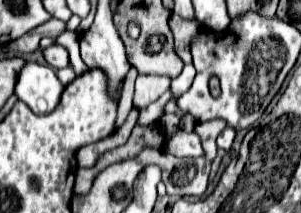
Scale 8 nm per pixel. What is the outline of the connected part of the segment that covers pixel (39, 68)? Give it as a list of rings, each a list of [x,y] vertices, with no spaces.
[[[26,63],[16,81],[16,97],[24,101],[36,115],[50,113],[60,101],[64,85],[58,81],[56,71],[48,65]]]

